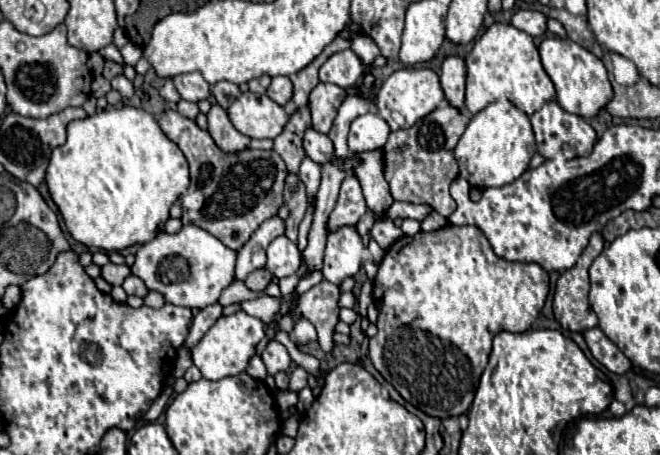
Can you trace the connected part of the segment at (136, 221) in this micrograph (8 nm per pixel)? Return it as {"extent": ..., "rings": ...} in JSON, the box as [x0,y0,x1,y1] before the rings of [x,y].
{"extent":[46,107,190,251],"rings":[[[120,107],[120,109],[104,109],[104,111],[98,111],[96,115],[90,115],[86,119],[80,119],[80,121],[72,121],[68,125],[68,139],[62,147],[56,147],[52,151],[52,157],[50,157],[50,165],[48,165],[48,171],[46,171],[46,183],[48,183],[48,189],[50,189],[50,195],[52,195],[52,201],[58,205],[60,209],[60,215],[70,231],[70,235],[84,243],[86,247],[96,247],[96,249],[104,249],[104,251],[122,251],[130,245],[144,245],[148,241],[152,241],[164,227],[164,223],[168,221],[170,217],[170,207],[172,203],[188,189],[188,183],[190,183],[190,177],[188,177],[188,163],[186,163],[186,157],[184,153],[178,149],[178,145],[174,141],[170,141],[160,125],[156,123],[156,119],[146,113],[144,109],[138,109],[138,107]]]}

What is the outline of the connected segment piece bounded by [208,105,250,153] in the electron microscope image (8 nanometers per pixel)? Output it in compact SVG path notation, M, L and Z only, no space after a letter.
M212 105L208 113L208 133L224 153L240 153L250 147L250 137L238 133L230 123L226 109Z

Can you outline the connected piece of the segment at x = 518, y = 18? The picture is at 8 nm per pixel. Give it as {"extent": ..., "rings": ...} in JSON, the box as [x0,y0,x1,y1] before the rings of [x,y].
{"extent":[510,9,546,37],"rings":[[[520,9],[512,15],[510,23],[520,29],[526,31],[532,37],[540,37],[546,31],[546,15],[540,11],[532,11],[532,9]]]}

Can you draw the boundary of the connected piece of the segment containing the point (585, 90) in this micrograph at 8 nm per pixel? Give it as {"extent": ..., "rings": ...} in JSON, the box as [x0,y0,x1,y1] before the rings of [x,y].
{"extent":[538,37,612,117],"rings":[[[560,37],[544,39],[538,51],[544,69],[556,87],[556,101],[562,109],[566,109],[568,113],[576,113],[580,117],[592,117],[606,105],[606,101],[610,101],[612,85],[608,81],[606,67],[590,51],[586,51],[584,47],[570,39]]]}

